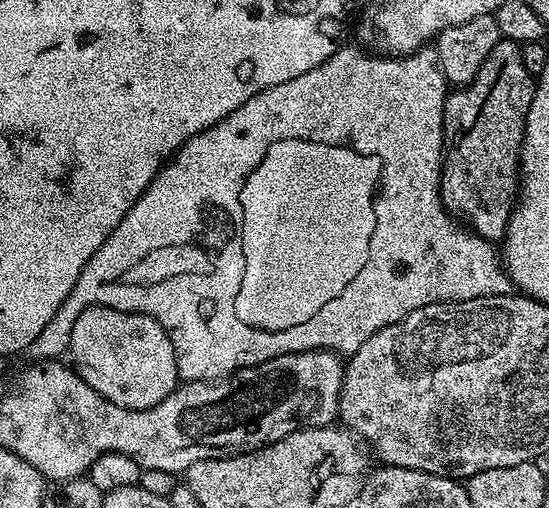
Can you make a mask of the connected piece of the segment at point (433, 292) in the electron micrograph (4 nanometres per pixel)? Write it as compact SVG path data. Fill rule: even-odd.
M351 46L339 48L337 52L330 54L330 58L326 58L326 62L322 62L322 66L314 66L314 70L306 70L306 74L298 74L298 78L290 78L290 82L282 82L278 86L270 86L266 90L254 94L254 98L250 98L250 102L242 102L242 106L238 106L238 110L234 110L226 118L222 118L222 122L202 130L197 136L191 136L178 149L176 155L171 157L168 163L160 169L160 173L152 179L148 189L141 194L135 206L122 218L122 222L118 222L118 226L108 235L106 242L102 242L102 246L93 254L90 262L86 262L86 266L78 274L78 282L74 282L74 290L70 290L66 302L62 302L62 306L58 306L58 314L54 314L54 318L50 318L50 322L46 322L45 328L42 329L42 334L38 334L38 338L34 338L32 345L26 349L27 355L32 355L32 358L37 361L63 357L68 351L70 330L74 326L78 314L82 314L82 310L87 308L106 306L123 312L140 312L143 316L149 316L157 320L166 330L166 334L172 343L181 381L210 380L215 382L221 378L231 376L233 372L237 372L240 368L252 368L255 364L261 364L270 358L278 358L282 354L290 354L291 352L327 350L337 354L351 354L358 350L358 346L362 346L362 342L366 342L366 338L370 338L378 330L382 330L386 326L406 318L406 314L410 314L422 306L430 306L431 304L449 300L473 300L479 296L509 295L513 291L514 285L512 279L504 270L497 245L491 240L484 240L481 236L477 236L463 223L453 219L448 209L444 207L440 197L440 174L444 163L444 97L446 95L446 81L436 57L435 47L425 46L417 52L408 53L407 56L395 54L375 55L371 56L370 53L363 52L360 48L351 48Z

